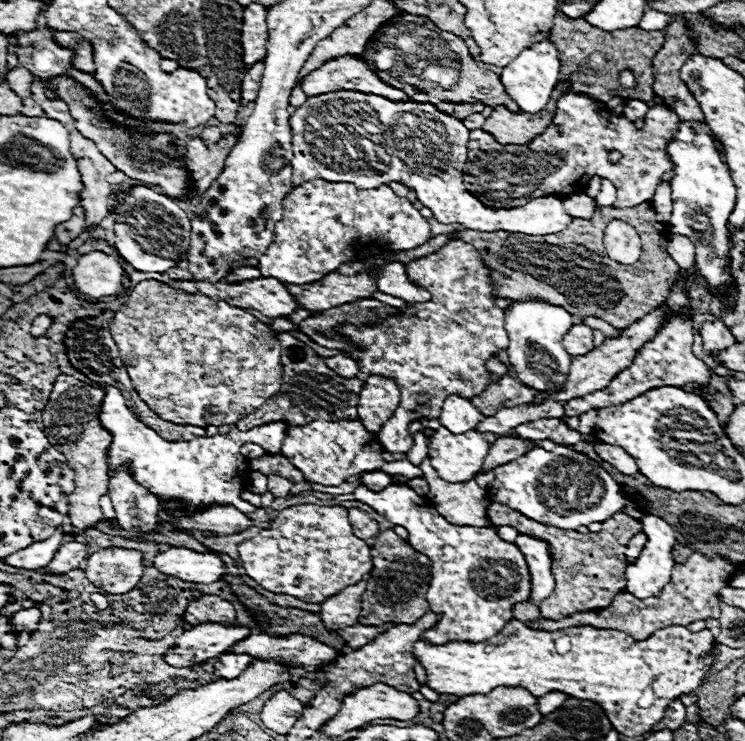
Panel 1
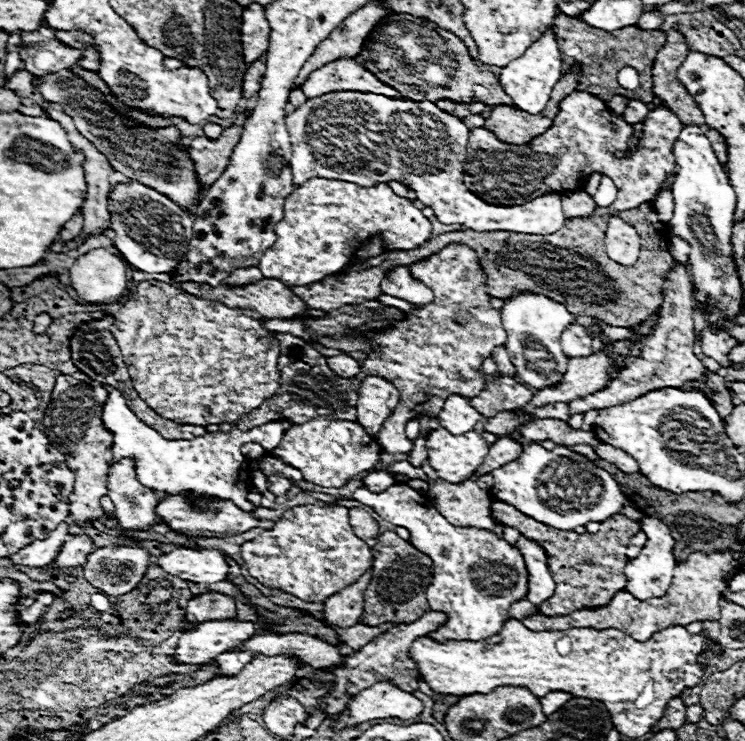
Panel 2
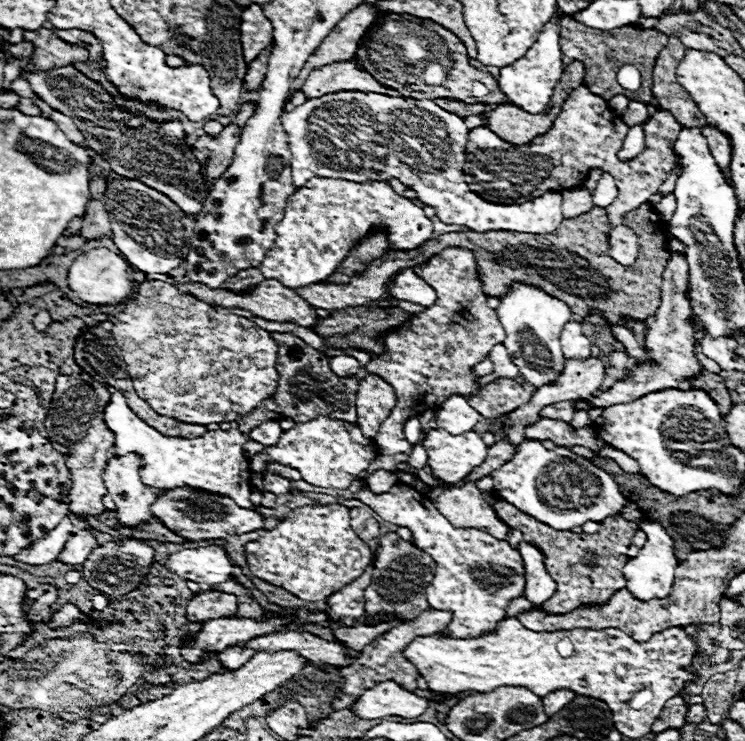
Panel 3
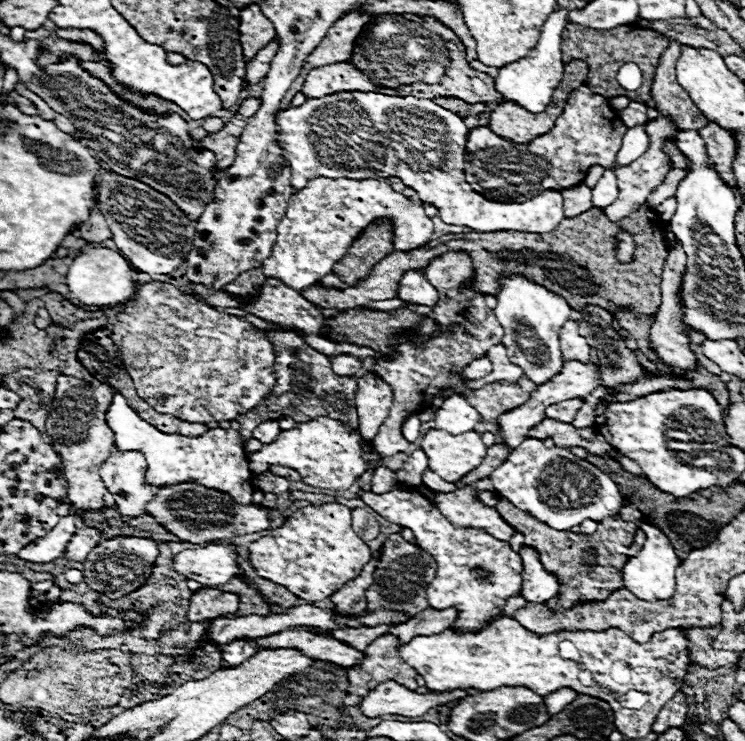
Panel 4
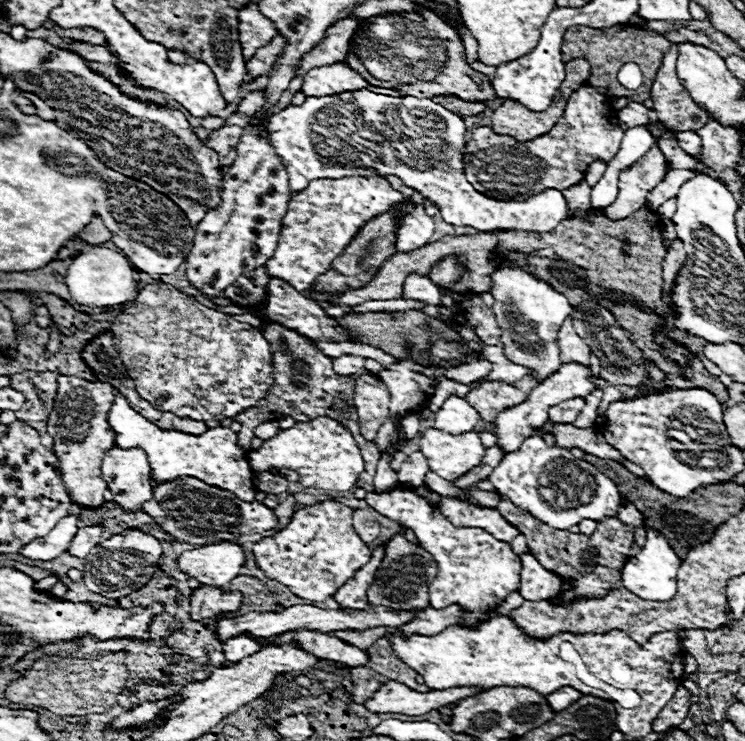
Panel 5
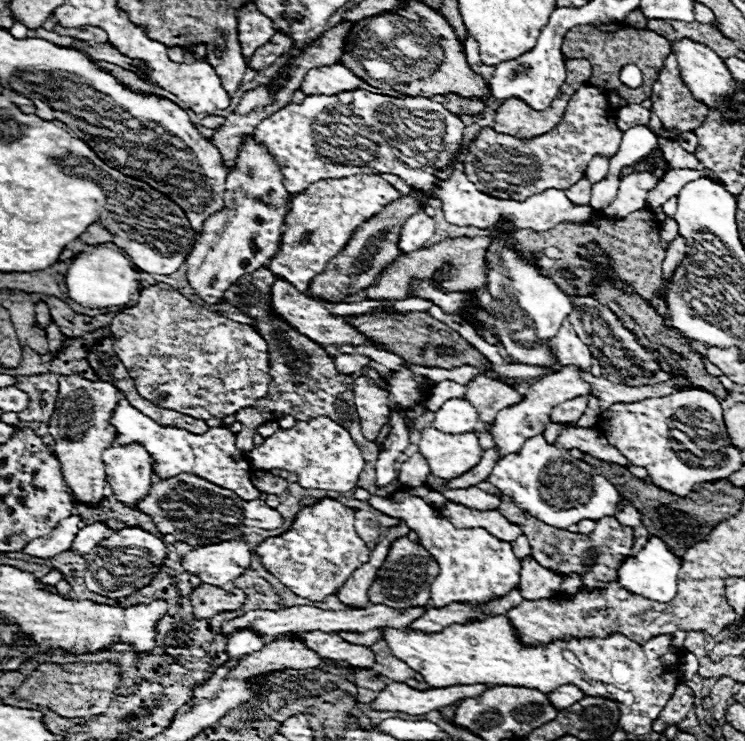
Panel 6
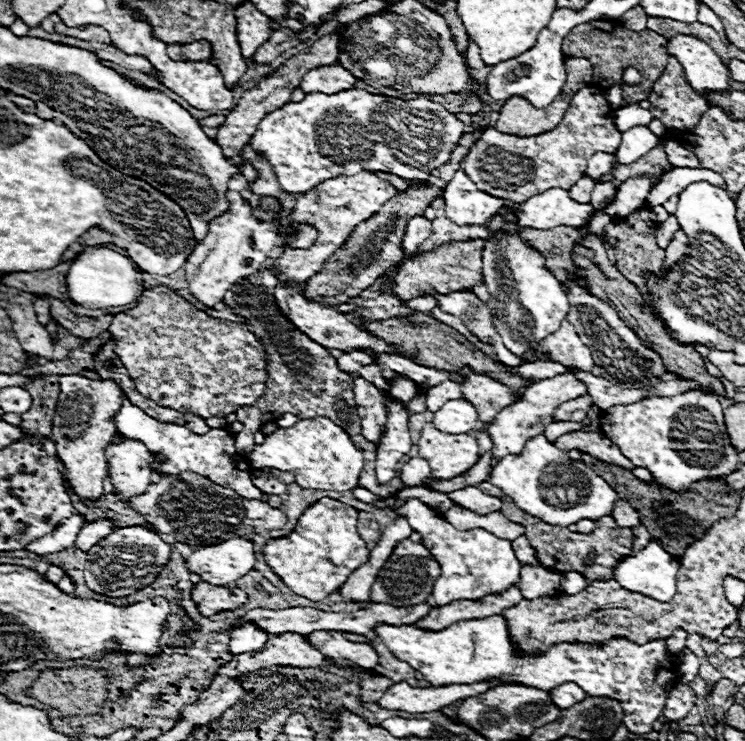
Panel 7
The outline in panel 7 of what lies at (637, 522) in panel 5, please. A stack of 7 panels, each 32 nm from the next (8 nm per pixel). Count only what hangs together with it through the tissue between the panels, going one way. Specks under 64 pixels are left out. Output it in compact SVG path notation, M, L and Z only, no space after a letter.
M616 500L616 506L612 508L612 518L620 528L634 528L640 524L638 512L624 500Z

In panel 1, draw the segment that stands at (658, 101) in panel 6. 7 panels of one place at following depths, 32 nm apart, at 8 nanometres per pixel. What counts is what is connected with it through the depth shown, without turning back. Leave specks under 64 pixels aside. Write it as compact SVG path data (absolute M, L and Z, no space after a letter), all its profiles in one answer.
M678 20L674 22L668 30L666 30L666 42L664 46L658 50L658 54L654 56L654 94L662 98L662 102L678 114L678 118L682 122L690 122L690 120L698 120L698 122L704 122L704 114L700 110L700 106L696 104L694 96L690 94L690 90L684 86L684 82L680 80L678 72L682 68L682 64L688 60L690 54L694 54L696 48L694 48L694 42L690 42L686 30L684 30L684 22Z

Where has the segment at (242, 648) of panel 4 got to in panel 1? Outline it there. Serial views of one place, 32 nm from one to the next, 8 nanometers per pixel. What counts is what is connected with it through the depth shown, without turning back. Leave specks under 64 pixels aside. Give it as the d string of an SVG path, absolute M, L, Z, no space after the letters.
M222 654L222 656L218 656L218 658L212 660L210 668L214 666L214 670L216 670L216 674L218 674L220 678L230 678L230 680L232 680L232 678L240 676L240 672L242 672L250 662L252 662L252 658L248 658L248 654L244 654L244 656Z

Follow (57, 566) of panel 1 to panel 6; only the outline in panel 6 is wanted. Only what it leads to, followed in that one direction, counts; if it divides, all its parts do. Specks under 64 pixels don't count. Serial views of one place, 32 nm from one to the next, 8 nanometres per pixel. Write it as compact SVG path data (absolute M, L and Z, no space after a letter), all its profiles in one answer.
M96 522L96 524L90 524L90 526L84 526L78 534L76 534L76 540L72 542L72 550L74 552L80 552L82 556L88 554L92 550L92 546L96 546L100 540L108 538L106 534L110 534L112 530L104 524L104 522Z

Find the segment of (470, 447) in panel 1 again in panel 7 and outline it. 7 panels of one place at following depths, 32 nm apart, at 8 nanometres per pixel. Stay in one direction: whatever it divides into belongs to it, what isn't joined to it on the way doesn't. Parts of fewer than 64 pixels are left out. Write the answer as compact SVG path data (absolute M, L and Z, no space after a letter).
M426 424L422 428L418 448L420 458L428 460L432 476L442 480L450 480L454 476L464 474L480 458L478 444L472 436L446 434L436 430L432 424Z

